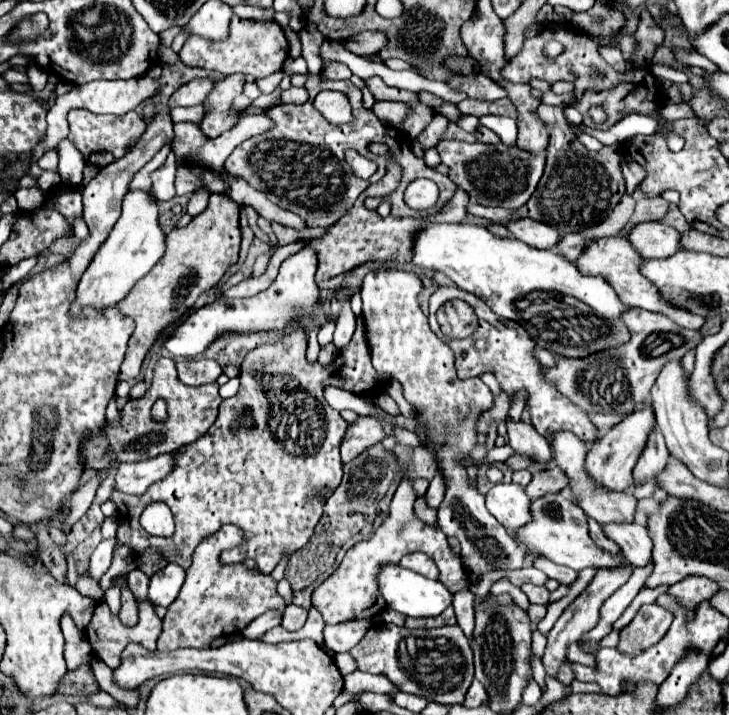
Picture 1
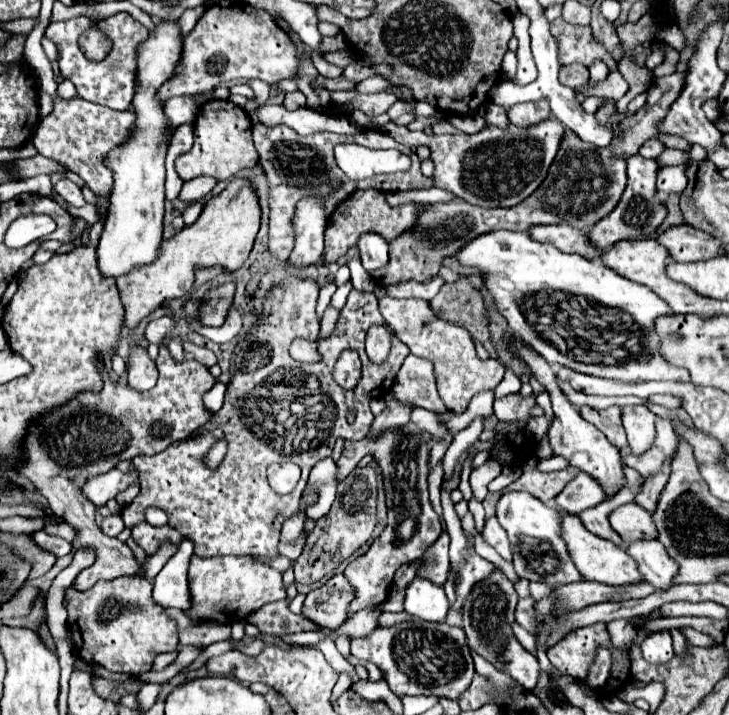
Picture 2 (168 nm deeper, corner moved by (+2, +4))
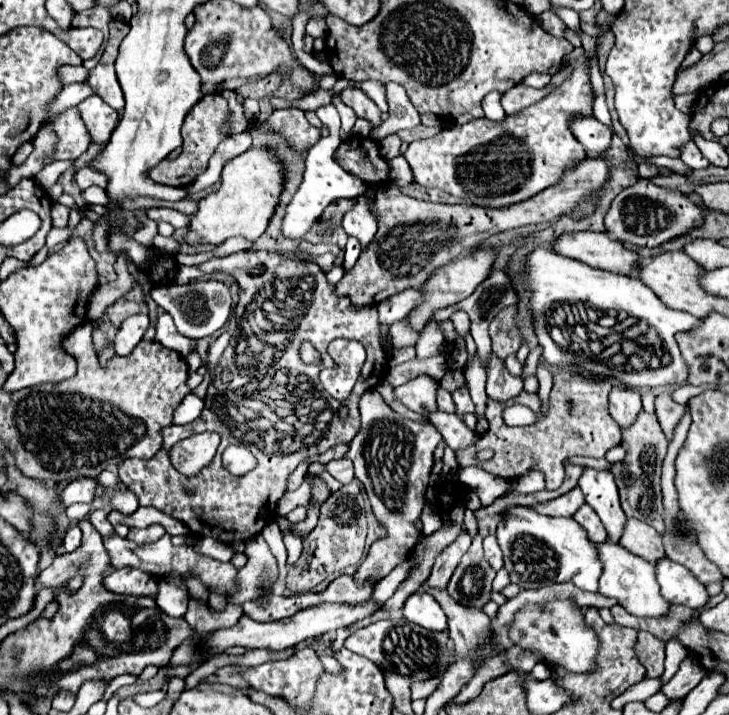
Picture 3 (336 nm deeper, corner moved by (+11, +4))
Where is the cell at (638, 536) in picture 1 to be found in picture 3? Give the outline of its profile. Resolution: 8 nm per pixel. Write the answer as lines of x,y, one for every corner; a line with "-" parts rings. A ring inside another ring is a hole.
663,557
661,561
653,563
655,577
661,587
661,595
669,603
681,603
691,609
705,605
709,595
705,593
705,585
701,585
683,565

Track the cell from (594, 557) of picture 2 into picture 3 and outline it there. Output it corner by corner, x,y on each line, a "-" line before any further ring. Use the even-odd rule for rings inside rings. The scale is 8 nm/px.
611,541
597,543
595,549
597,549
599,561
603,565
603,571
599,577
599,593
603,593
607,597
615,597
629,613
633,613
637,617
659,617
659,615
667,613
669,603
659,593
653,565
649,561
629,553
625,547
621,547
619,543
611,543

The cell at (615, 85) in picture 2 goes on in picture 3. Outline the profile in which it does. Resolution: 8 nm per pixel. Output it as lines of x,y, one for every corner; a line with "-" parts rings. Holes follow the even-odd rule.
551,83
547,87
543,87
543,89
533,89
533,87
527,87
527,85
515,85
513,89
509,89
503,95
501,105
503,105
507,115
513,115
513,113
517,113
517,111
541,101
543,97
547,97
553,91
555,91
555,87

